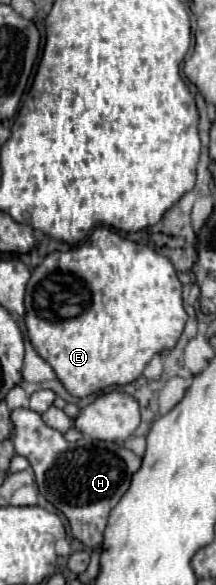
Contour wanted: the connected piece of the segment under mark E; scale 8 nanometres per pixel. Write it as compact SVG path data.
M97 226L87 242L83 242L83 244L79 244L79 246L67 250L67 252L51 252L31 274L31 280L27 284L25 308L27 308L25 324L27 324L27 334L29 334L29 340L31 340L33 348L39 352L39 356L47 364L51 364L51 368L55 370L55 374L63 382L63 386L69 390L69 394L73 394L77 398L91 396L91 394L95 394L95 392L99 392L107 386L123 386L123 384L129 384L135 378L139 378L143 368L149 364L149 360L155 354L161 354L165 350L175 348L175 344L177 344L177 340L179 340L179 336L185 328L185 322L187 322L187 312L183 308L183 284L179 282L171 260L157 254L149 246L141 246L137 242L131 242L131 240L119 236L115 230L111 230L107 226Z

